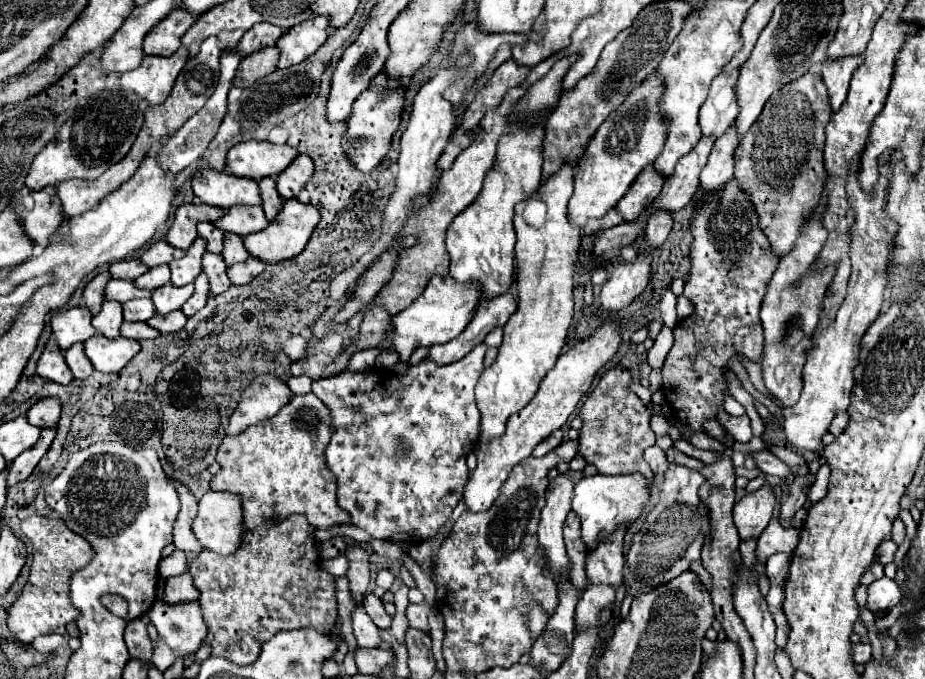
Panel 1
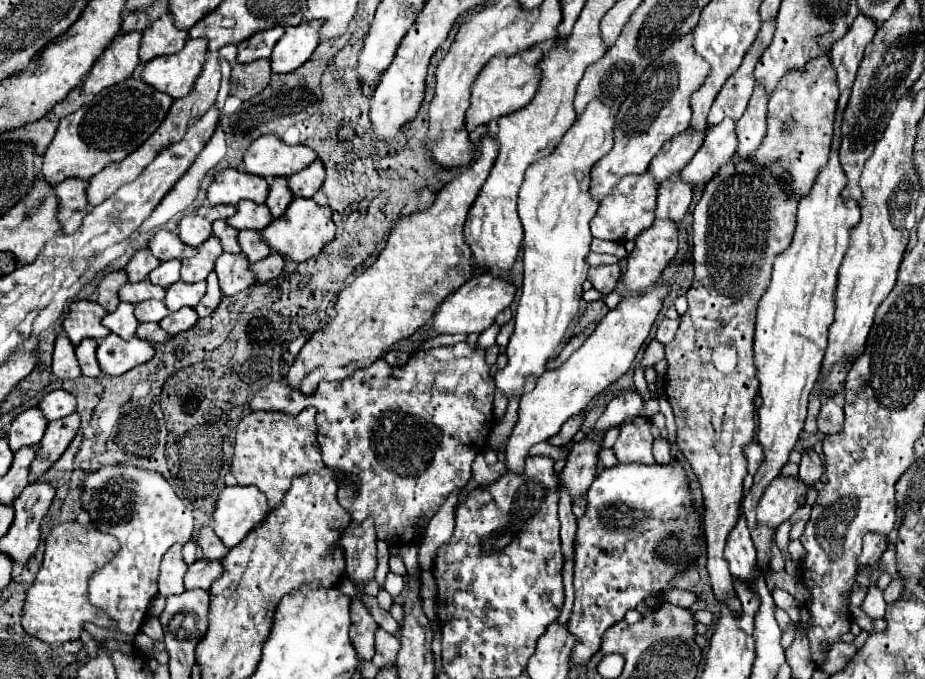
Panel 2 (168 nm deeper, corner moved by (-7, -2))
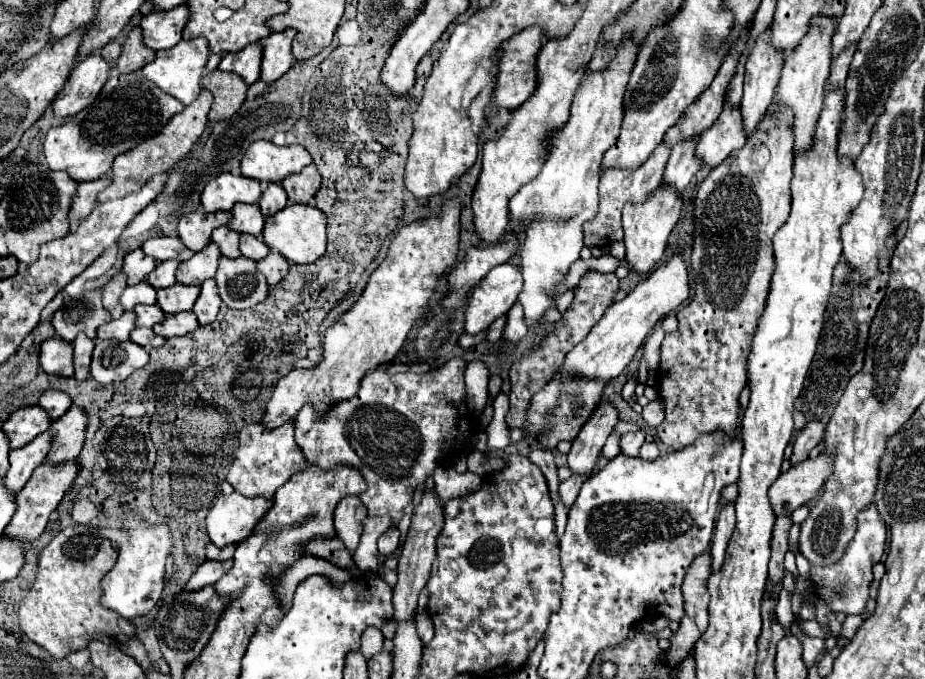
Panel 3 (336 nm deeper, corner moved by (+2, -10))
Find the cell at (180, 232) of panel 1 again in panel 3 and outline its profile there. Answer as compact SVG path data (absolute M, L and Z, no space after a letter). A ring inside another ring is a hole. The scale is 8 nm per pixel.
M193 211L187 213L179 219L177 231L179 231L179 239L183 241L183 245L191 251L201 251L209 239L211 239L211 231L219 225L227 225L231 219L231 213L203 213L203 211Z

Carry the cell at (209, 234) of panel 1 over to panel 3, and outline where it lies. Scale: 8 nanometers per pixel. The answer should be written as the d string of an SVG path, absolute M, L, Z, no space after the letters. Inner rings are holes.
M217 227L217 229L213 231L213 235L211 235L211 241L219 245L219 251L221 251L223 257L235 259L235 257L241 255L241 253L239 253L239 247L237 247L237 243L239 243L239 233L233 231L233 229L229 229L229 227Z

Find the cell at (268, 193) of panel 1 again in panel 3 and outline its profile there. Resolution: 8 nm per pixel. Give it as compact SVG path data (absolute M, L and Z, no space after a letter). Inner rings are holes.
M269 183L267 189L263 191L261 199L259 199L259 207L261 207L261 213L265 217L271 217L275 215L277 211L281 211L283 207L287 205L287 195L285 195L285 189L277 183Z

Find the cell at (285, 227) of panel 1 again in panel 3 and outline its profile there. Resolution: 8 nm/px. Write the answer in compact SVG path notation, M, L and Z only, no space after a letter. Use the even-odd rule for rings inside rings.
M287 205L277 215L265 219L265 229L261 233L263 243L271 249L281 253L289 263L305 265L317 261L325 253L327 237L325 237L325 213L311 205Z

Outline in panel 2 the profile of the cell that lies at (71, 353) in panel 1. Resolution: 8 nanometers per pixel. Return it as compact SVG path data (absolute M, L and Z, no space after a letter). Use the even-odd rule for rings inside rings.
M84 339L78 347L76 347L76 357L80 361L82 367L82 375L86 377L98 377L102 373L98 359L96 359L96 339Z

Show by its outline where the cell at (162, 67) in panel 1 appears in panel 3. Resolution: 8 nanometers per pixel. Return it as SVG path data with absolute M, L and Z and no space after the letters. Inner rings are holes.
M197 37L197 39L189 39L189 41L179 41L175 47L165 49L165 51L157 51L157 59L149 65L145 65L141 69L143 77L153 81L163 93L179 99L181 103L193 103L201 91L201 75L205 73L205 63L209 57L209 49L207 49L207 39L205 37Z

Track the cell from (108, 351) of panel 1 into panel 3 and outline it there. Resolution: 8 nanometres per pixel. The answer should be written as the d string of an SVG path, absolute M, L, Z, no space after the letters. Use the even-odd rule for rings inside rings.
M97 341L91 361L91 375L101 385L127 379L133 371L145 367L149 353L133 341Z

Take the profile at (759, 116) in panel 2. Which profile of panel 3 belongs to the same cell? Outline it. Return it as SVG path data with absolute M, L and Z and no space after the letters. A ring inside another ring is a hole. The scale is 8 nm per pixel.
M765 31L761 39L757 39L745 67L745 93L739 109L743 115L743 127L747 135L751 135L757 129L769 105L773 103L783 63L783 59L777 59L777 55L773 55L773 51L765 47L765 39L769 39L769 31Z

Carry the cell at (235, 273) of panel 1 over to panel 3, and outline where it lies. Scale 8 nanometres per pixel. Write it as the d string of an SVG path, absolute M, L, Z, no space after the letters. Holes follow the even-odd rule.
M271 251L265 259L261 259L257 263L257 269L265 275L269 285L277 285L287 275L289 263L287 263L287 259L283 259L283 255L277 255L275 251Z

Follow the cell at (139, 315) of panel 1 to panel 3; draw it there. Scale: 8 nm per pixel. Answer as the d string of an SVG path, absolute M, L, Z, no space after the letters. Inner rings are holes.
M137 305L133 311L137 315L135 327L153 327L165 319L165 313L161 313L157 305Z

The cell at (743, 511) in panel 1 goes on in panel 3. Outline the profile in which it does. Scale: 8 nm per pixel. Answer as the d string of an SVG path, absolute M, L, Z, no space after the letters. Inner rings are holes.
M823 453L817 459L805 459L805 463L793 465L787 473L781 473L767 493L775 515L791 515L797 507L815 499L829 475L831 459Z

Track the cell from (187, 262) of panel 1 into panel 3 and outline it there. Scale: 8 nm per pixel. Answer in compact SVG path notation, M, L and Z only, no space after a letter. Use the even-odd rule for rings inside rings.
M209 243L205 249L197 251L189 261L183 261L177 267L177 283L201 285L205 279L211 279L217 271L219 257L219 247L215 243Z

